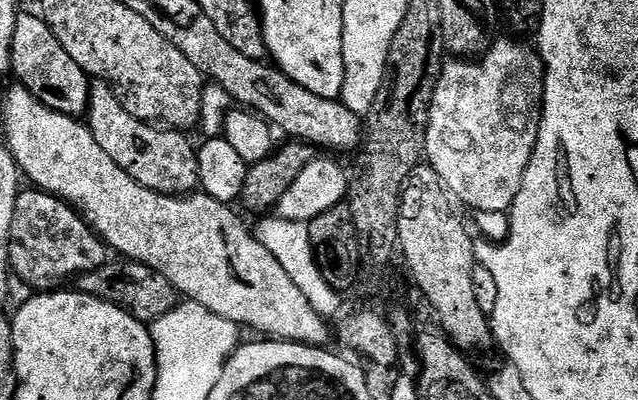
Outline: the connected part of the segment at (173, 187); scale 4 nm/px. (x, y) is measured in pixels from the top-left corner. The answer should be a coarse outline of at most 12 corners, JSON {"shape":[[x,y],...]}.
{"shape":[[109,84],[88,89],[88,129],[134,182],[200,188],[183,131],[134,118]]}

